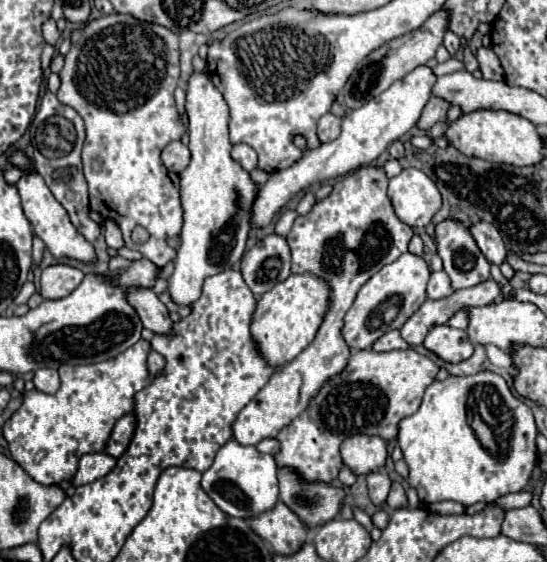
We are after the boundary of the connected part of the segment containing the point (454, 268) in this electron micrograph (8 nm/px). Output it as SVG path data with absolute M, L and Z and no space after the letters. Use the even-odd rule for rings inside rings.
M442 221L436 227L436 237L438 255L454 289L468 289L490 279L490 263L482 257L464 225L456 221Z

